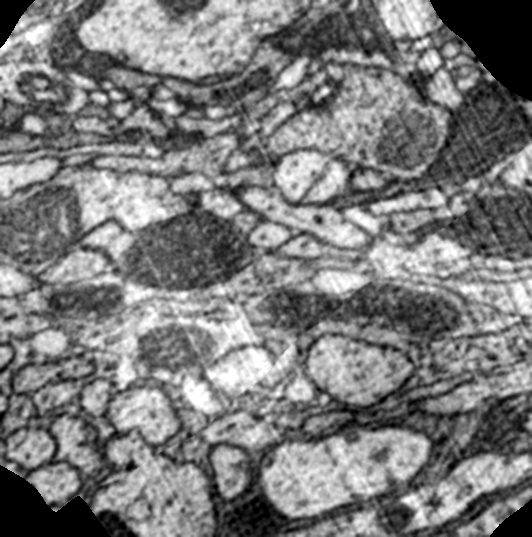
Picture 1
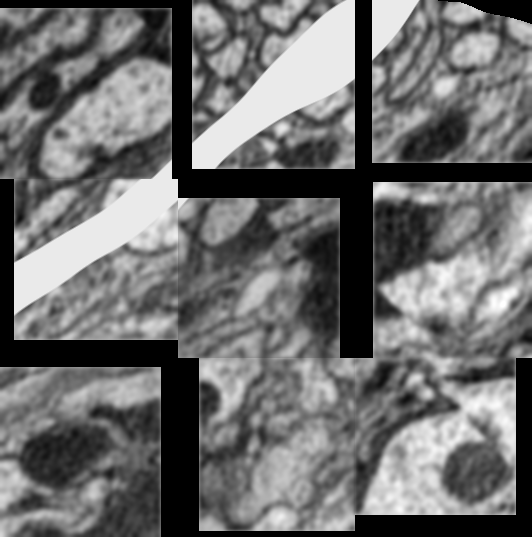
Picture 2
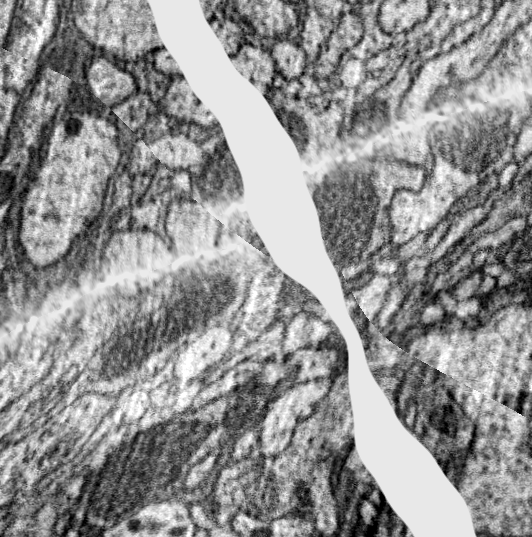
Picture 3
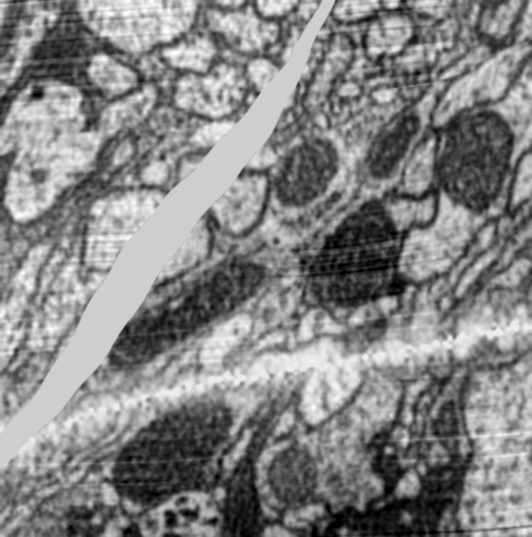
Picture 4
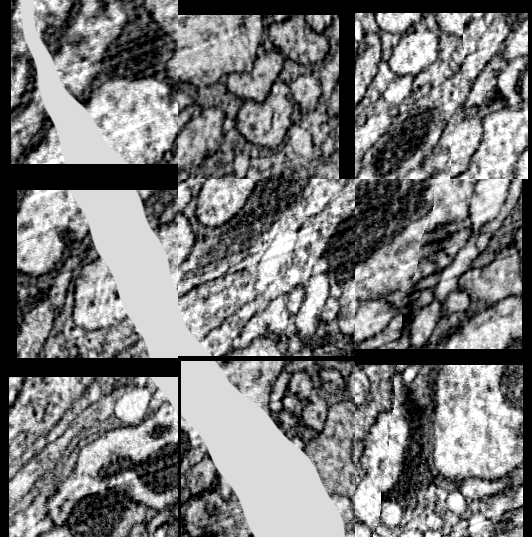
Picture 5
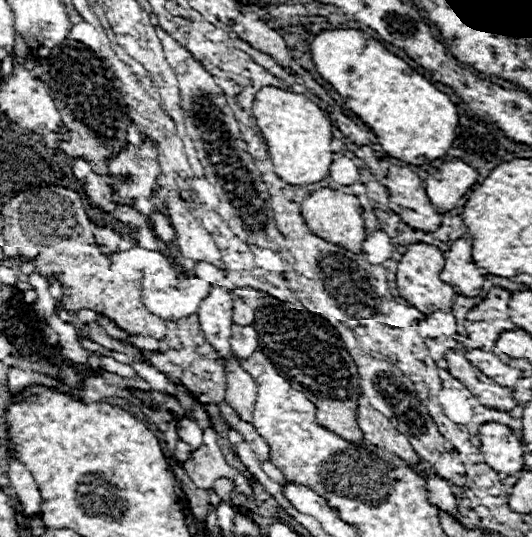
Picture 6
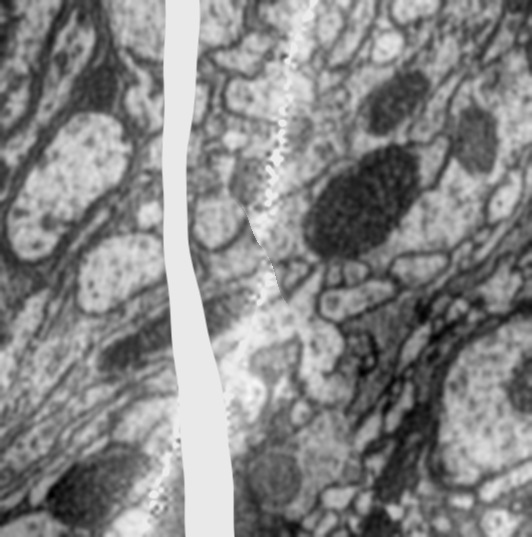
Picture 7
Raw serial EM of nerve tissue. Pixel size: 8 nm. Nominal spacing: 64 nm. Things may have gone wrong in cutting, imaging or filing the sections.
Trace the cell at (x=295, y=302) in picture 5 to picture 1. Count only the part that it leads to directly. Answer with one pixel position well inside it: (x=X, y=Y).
(x=266, y=234)

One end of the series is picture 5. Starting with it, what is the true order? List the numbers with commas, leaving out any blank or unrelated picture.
5, 2, 7, 6, 1, 4, 3

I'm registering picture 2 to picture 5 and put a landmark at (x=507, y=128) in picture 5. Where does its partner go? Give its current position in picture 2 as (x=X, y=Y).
(x=531, y=218)

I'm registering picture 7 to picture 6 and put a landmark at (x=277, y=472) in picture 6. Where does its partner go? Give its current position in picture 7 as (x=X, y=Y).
(x=489, y=218)

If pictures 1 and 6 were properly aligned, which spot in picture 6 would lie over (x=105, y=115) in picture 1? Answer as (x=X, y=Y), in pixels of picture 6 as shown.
(x=234, y=487)

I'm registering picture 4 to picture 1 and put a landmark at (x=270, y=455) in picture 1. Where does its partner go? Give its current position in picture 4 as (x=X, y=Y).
(x=88, y=113)

